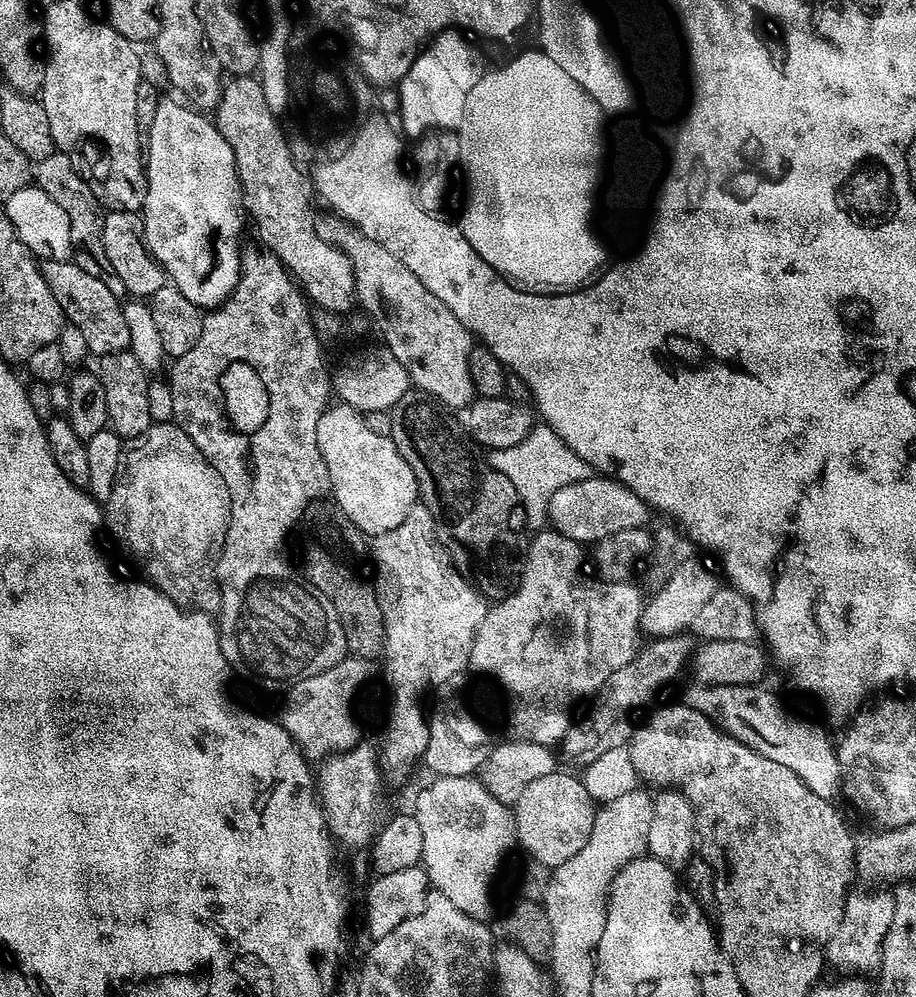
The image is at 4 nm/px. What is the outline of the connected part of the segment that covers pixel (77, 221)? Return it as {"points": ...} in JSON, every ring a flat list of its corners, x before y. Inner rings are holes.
{"points":[[59,150,52,152,46,158,35,161,34,184,46,194,50,194,50,198,54,198,54,202,58,202,62,210,66,210,66,218,70,218,70,238,80,268,86,270,86,274,94,274,94,278,106,282,106,286,110,286,115,296,123,297,125,291,122,281,119,280,118,274,114,274,110,266,110,258,106,258,106,250,102,246,105,209,100,199,94,194,94,190,90,190,90,186,74,166,74,162,70,162,67,154]]}

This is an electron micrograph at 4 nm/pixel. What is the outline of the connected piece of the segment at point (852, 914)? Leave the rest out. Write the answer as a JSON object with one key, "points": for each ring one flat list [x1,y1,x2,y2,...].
{"points":[[851,891,844,901,842,922,827,943,825,952,827,965,846,976,864,976,866,972,879,971,881,944,894,918,893,893,856,891]]}

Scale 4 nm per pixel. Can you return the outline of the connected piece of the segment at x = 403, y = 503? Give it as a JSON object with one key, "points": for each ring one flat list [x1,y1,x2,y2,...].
{"points":[[333,403,318,418,318,450,326,462,332,483,331,499,346,514,346,518,368,538,394,530,406,514,418,503,414,470,398,454,392,437,375,432,365,417,348,404]]}

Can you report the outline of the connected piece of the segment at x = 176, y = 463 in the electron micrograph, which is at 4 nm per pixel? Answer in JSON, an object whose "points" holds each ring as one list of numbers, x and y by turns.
{"points":[[153,422,142,434,124,445,124,459,116,475,116,485,106,501,102,520,112,531,116,544,141,568,143,579,162,590,185,610,209,614,220,611,220,585,216,582,216,562,224,548,232,503,230,490,214,466,194,446,175,422]]}

